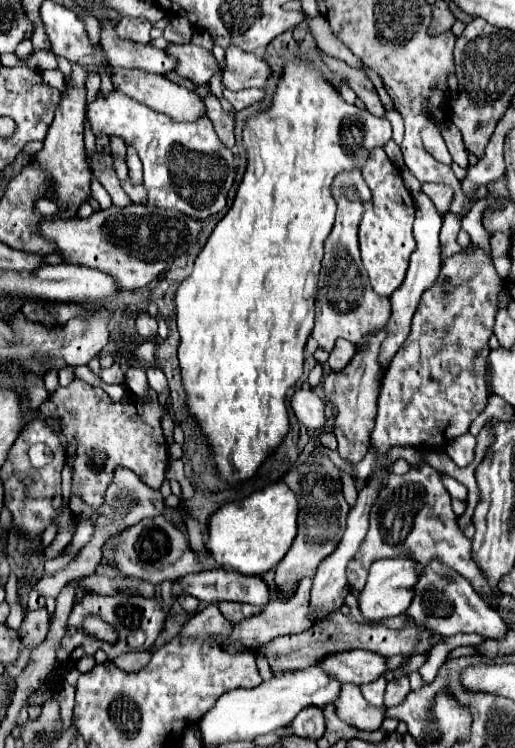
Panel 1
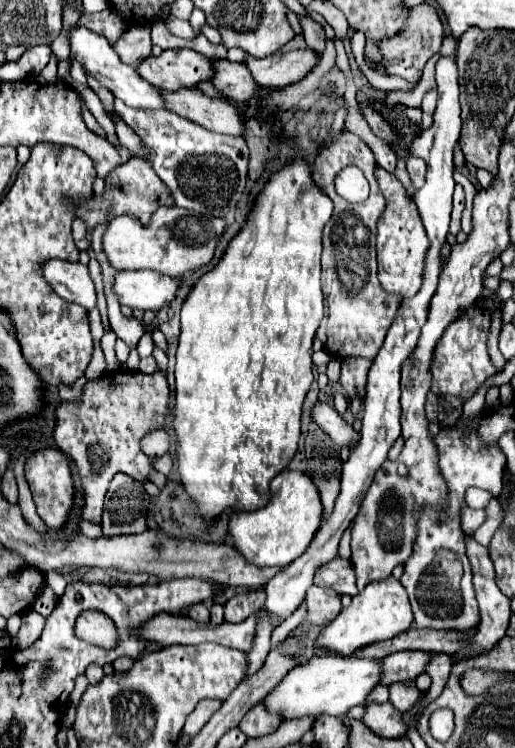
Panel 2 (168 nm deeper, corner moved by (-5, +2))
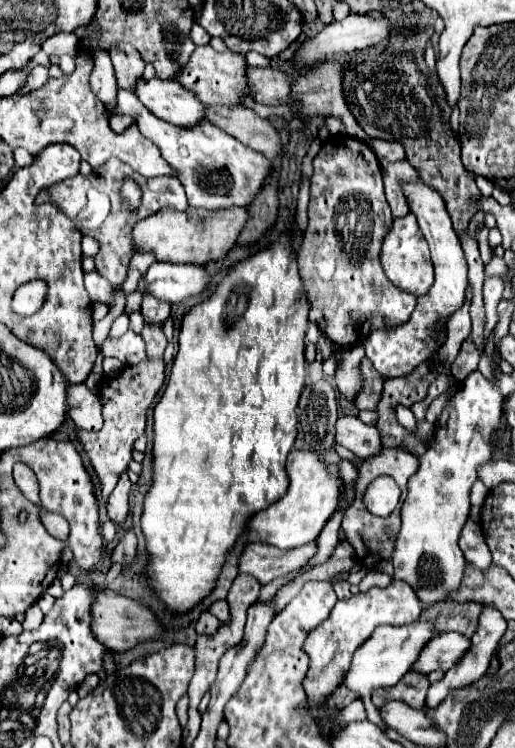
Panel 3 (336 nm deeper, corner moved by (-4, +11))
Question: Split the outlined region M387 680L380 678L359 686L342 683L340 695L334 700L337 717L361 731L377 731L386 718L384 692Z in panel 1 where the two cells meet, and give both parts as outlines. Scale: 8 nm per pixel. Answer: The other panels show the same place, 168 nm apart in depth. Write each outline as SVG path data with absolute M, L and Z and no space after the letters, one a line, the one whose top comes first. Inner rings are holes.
M380 678L372 680L372 683L359 685L360 692L369 704L373 706L384 706L384 692L387 686L387 680Z
M342 683L340 695L334 700L337 717L342 722L353 725L361 731L377 731L385 716L385 705L382 707L369 704L357 685Z

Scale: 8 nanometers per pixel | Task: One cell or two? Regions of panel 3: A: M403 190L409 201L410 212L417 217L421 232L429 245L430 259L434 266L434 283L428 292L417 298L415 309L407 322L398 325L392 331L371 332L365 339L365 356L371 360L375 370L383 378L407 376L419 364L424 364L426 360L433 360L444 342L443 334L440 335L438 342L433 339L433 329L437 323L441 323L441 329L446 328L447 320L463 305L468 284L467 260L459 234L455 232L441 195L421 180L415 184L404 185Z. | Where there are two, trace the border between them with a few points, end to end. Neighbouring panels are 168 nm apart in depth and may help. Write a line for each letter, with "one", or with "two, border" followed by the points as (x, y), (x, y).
A: one

